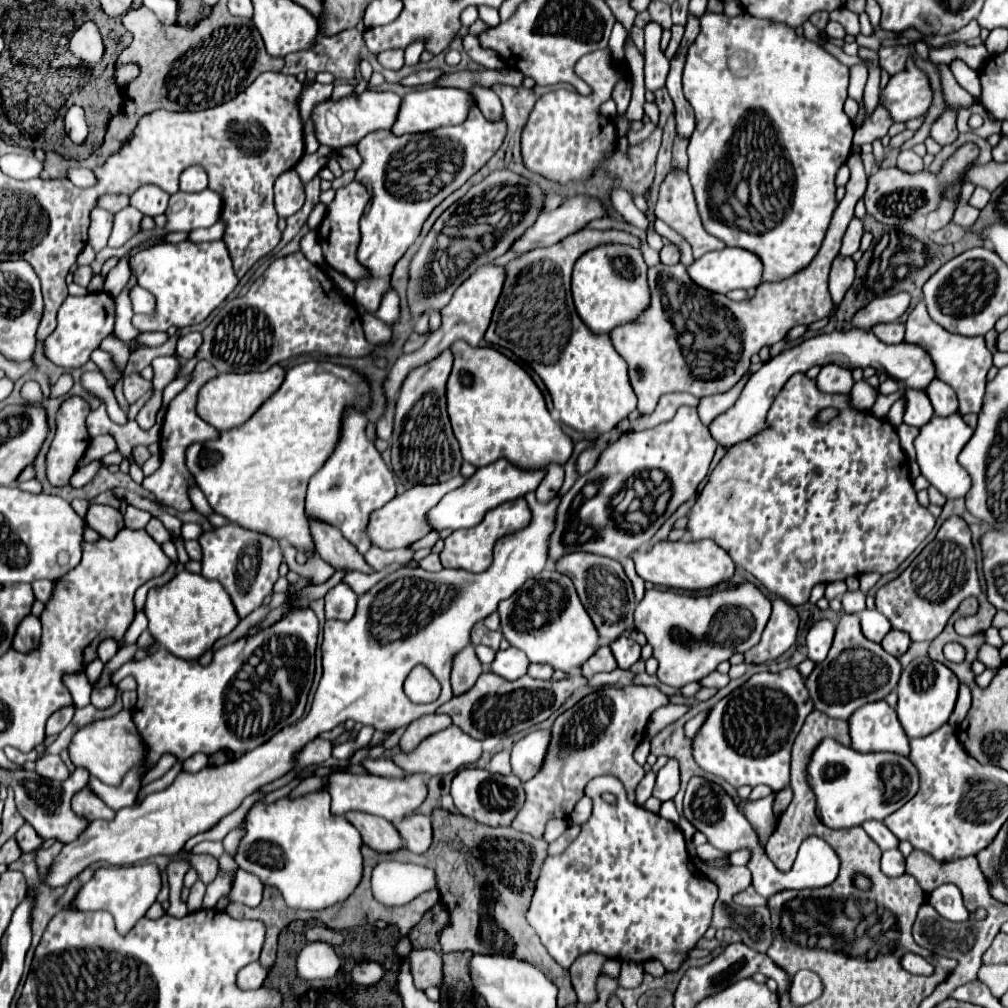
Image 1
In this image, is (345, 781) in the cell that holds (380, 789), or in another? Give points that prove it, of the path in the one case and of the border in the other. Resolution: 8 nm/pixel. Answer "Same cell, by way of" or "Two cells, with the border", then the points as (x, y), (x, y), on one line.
Same cell, by way of (362, 790)

